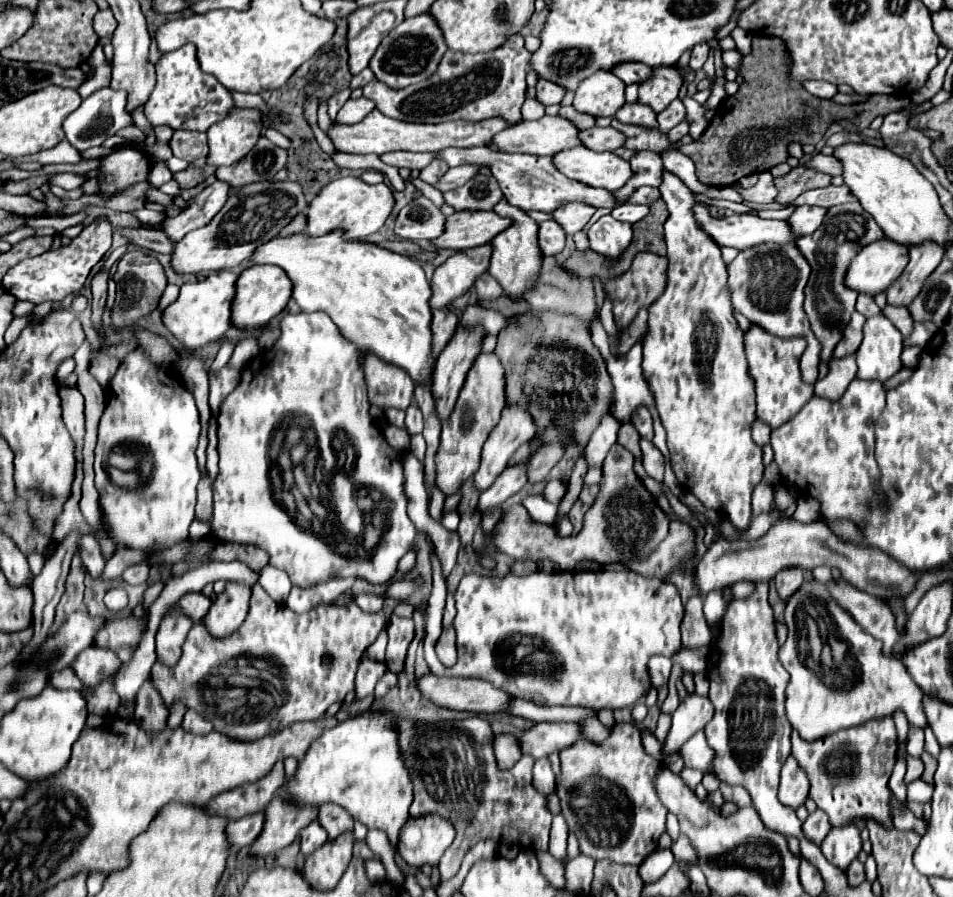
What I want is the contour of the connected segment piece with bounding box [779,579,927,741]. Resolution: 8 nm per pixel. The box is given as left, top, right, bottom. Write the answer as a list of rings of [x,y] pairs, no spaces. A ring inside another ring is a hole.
[[[817,579],[805,581],[801,589],[793,593],[793,597],[789,597],[785,605],[785,623],[789,627],[789,637],[779,649],[779,659],[791,675],[791,681],[787,687],[787,717],[791,721],[791,727],[795,727],[803,739],[809,739],[809,741],[819,739],[819,737],[837,733],[841,729],[849,729],[851,725],[865,723],[867,719],[873,719],[873,717],[893,715],[893,711],[897,709],[903,709],[907,715],[907,721],[913,723],[915,727],[927,725],[927,717],[921,707],[923,693],[921,689],[917,689],[917,683],[909,677],[909,673],[905,673],[903,661],[883,657],[881,641],[875,641],[871,635],[867,635],[857,625],[857,621],[853,621],[853,617],[849,617],[849,613],[845,613],[845,609],[841,609],[841,605],[837,605],[837,601],[829,597],[829,593],[825,593],[823,583],[819,583]],[[817,607],[827,607],[829,617],[837,625],[839,637],[845,639],[845,643],[849,645],[851,653],[855,655],[859,663],[861,677],[855,681],[855,685],[849,691],[833,689],[827,683],[823,683],[821,677],[811,667],[807,667],[803,659],[799,657],[799,649],[795,645],[797,643],[797,621],[801,617],[807,617],[809,609],[817,609]]]

